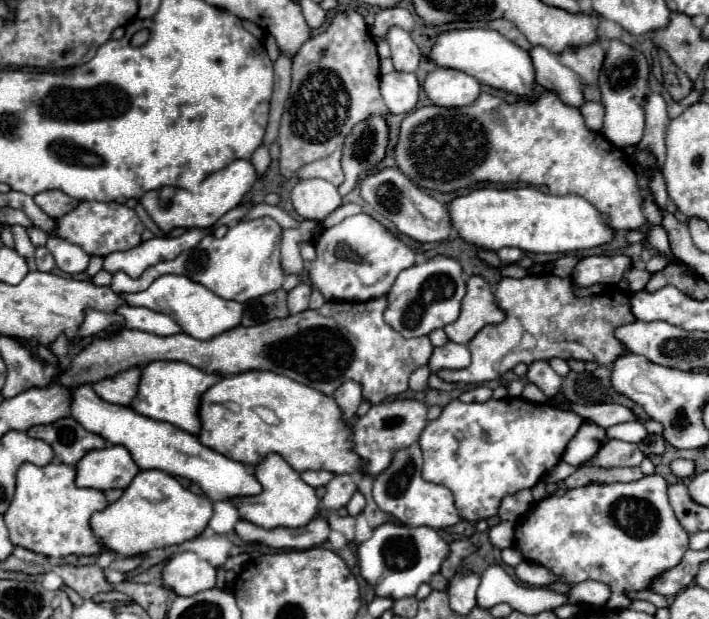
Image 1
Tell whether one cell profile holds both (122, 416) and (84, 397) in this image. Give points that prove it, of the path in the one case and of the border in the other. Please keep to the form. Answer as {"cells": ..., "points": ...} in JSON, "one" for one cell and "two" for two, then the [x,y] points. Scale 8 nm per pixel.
{"cells":"one","points":[[82,401]]}

